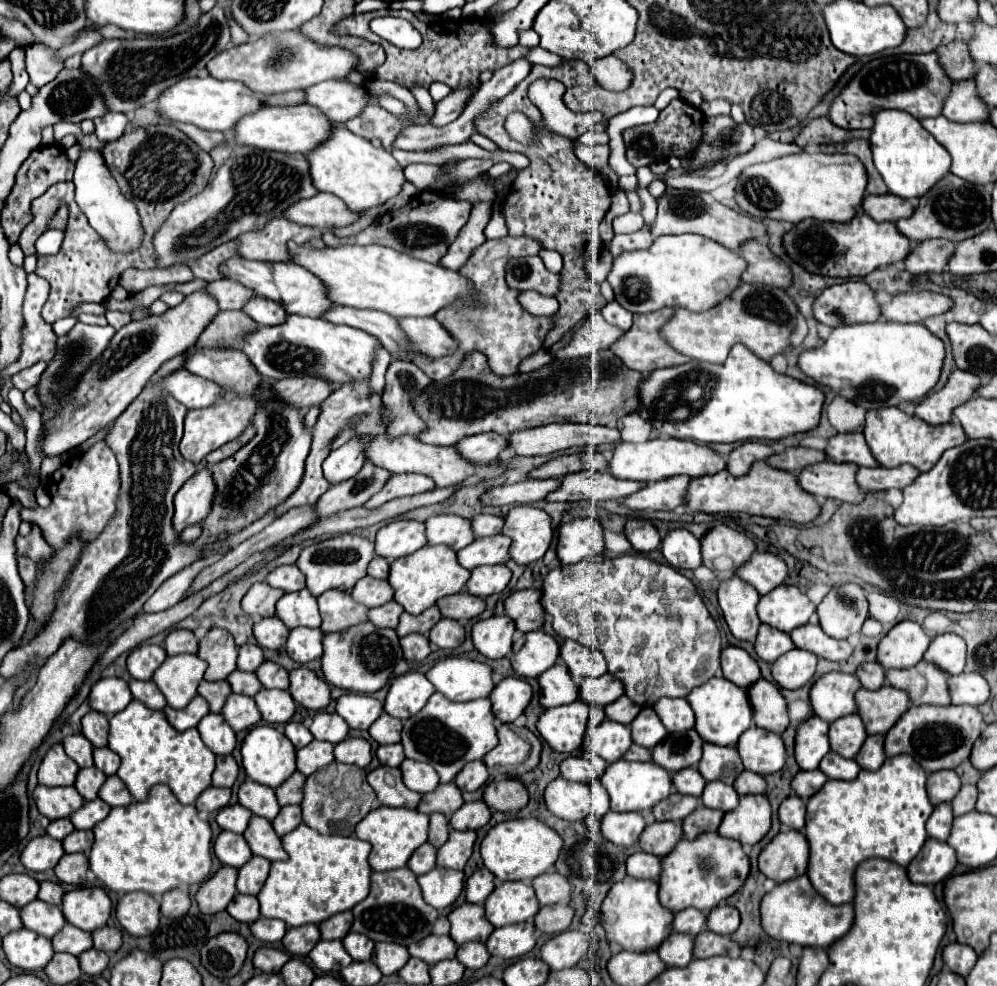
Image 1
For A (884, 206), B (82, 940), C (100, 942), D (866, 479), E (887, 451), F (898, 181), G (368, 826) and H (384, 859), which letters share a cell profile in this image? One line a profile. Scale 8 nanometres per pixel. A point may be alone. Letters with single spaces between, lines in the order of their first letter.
A
B
C
D
E
F
G H

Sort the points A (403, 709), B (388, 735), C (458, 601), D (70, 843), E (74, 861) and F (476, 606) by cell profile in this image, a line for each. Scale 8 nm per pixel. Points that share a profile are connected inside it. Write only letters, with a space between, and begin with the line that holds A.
A
B
C F
D
E

